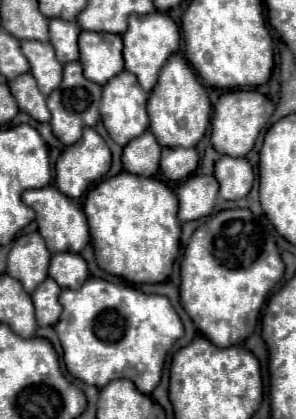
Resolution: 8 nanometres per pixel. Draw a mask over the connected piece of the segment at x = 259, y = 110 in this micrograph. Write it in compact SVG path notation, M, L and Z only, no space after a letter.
M230 91L224 93L216 107L214 107L214 119L212 119L212 137L210 143L220 155L238 155L244 157L256 143L256 137L268 123L268 119L274 113L274 105L268 97L264 97L258 91Z

